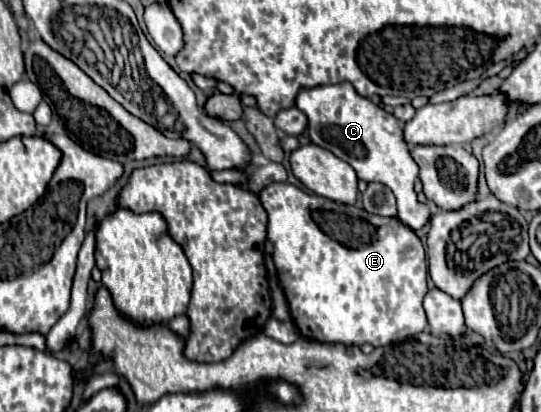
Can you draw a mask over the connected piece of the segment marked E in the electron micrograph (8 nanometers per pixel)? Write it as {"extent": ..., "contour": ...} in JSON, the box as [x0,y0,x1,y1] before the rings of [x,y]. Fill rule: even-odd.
{"extent":[260,183,428,347],"contour":[[[272,183],[270,187],[266,187],[260,193],[260,201],[268,213],[268,237],[274,243],[272,257],[274,257],[274,263],[278,269],[278,279],[284,289],[286,301],[290,305],[290,315],[292,315],[300,335],[304,335],[306,339],[322,341],[322,343],[342,343],[342,345],[358,345],[358,347],[362,347],[364,343],[370,343],[374,347],[384,347],[390,343],[404,341],[406,337],[412,337],[416,333],[422,333],[428,327],[428,321],[426,321],[426,315],[422,309],[422,299],[424,299],[424,293],[428,291],[428,283],[426,283],[428,267],[426,267],[424,247],[422,247],[418,235],[412,229],[408,229],[398,217],[374,215],[374,213],[368,213],[354,205],[344,205],[344,203],[336,203],[336,201],[330,201],[320,195],[306,193],[290,183]]]}

